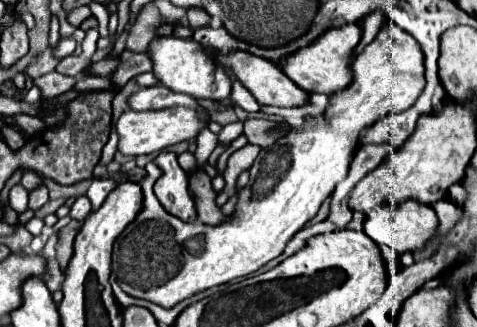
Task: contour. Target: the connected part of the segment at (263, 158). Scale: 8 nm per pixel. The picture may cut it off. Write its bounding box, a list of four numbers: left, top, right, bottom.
[112,22,424,308]

